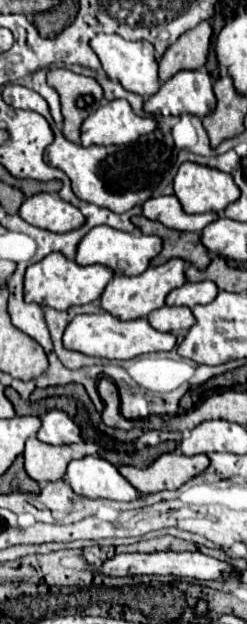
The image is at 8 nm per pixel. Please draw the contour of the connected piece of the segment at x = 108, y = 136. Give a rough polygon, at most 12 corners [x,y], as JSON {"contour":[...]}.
{"contour":[[126,100],[92,112],[82,146],[128,144],[156,128]]}

